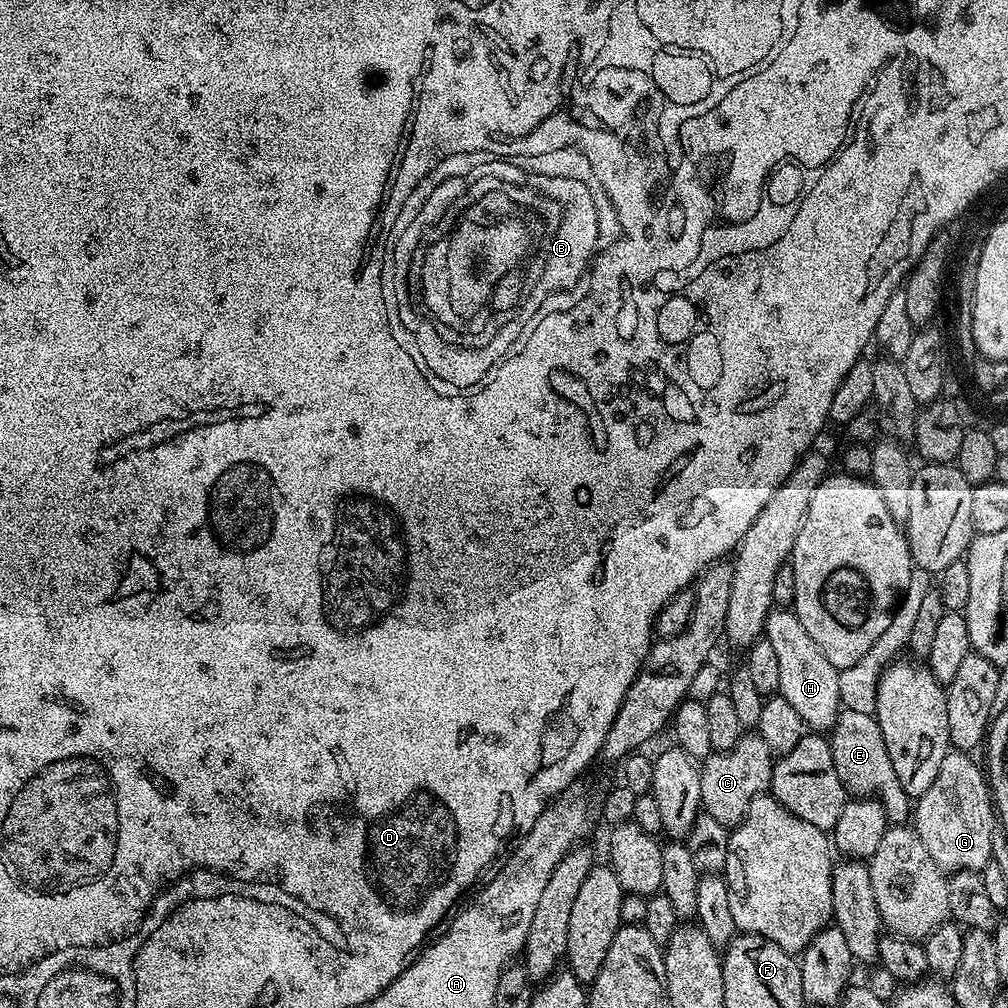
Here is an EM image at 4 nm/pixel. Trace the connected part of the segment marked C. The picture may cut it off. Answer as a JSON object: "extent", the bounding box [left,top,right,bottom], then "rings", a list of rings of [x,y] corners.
{"extent":[699,734,774,826],"rings":[[[745,734],[736,746],[725,752],[713,752],[699,765],[702,782],[703,811],[719,824],[735,826],[746,814],[750,802],[772,787],[772,766],[774,757],[762,742],[759,734]]]}

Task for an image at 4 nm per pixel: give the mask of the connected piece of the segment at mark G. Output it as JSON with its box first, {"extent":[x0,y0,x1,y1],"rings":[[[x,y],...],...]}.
{"extent":[912,750,996,874],"rings":[[[950,750],[942,760],[942,767],[933,785],[917,799],[913,809],[912,824],[926,844],[926,850],[930,851],[934,862],[950,874],[962,869],[981,871],[992,857],[992,840],[996,831],[995,805],[987,775],[972,758],[969,753]]]}

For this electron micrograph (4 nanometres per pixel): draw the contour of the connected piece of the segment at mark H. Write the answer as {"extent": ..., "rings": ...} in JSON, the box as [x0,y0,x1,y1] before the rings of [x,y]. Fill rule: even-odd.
{"extent":[764,610,842,733],"rings":[[[773,610],[768,613],[768,620],[764,624],[764,636],[774,646],[778,653],[778,663],[782,682],[779,695],[786,698],[794,710],[804,720],[809,729],[817,733],[827,733],[836,722],[837,714],[842,711],[839,698],[839,671],[818,650],[818,642],[806,634],[806,626],[792,610]]]}

